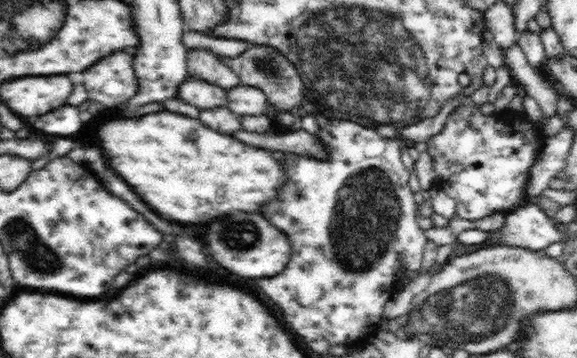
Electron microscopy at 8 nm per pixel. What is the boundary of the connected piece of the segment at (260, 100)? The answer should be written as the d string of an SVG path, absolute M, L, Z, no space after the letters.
M237 85L235 88L226 90L227 106L239 117L243 115L267 115L267 104L265 104L265 94L260 88Z

